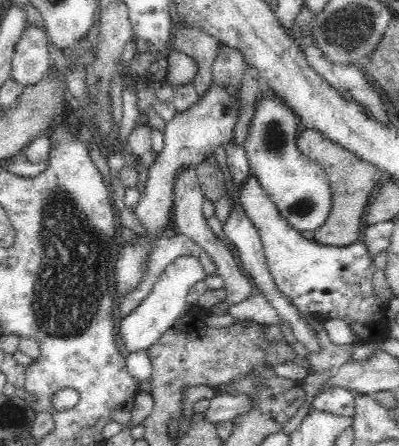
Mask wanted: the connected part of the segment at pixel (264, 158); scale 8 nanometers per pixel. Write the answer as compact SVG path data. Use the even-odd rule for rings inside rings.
M261 88L243 148L255 180L276 205L282 218L301 233L314 231L326 222L332 197L322 165L304 156L297 147L298 122L300 123L300 117L293 113L284 99Z

